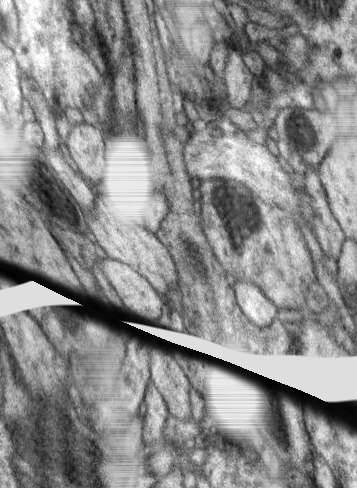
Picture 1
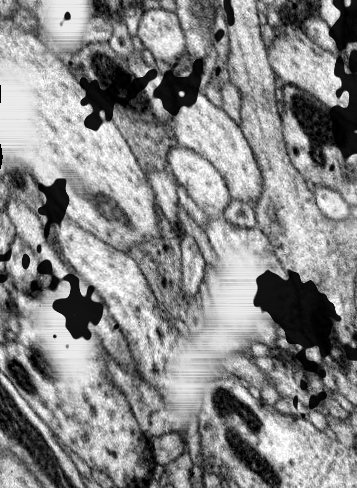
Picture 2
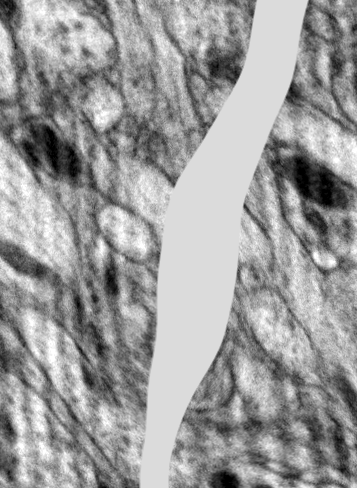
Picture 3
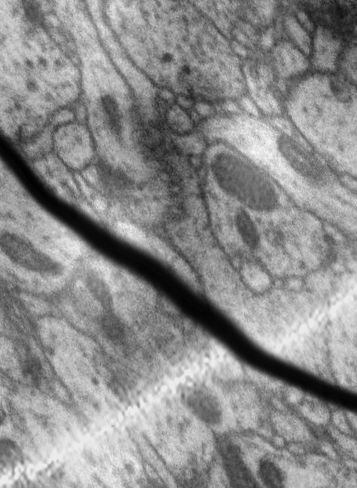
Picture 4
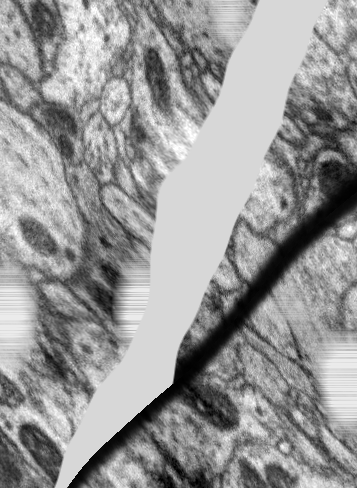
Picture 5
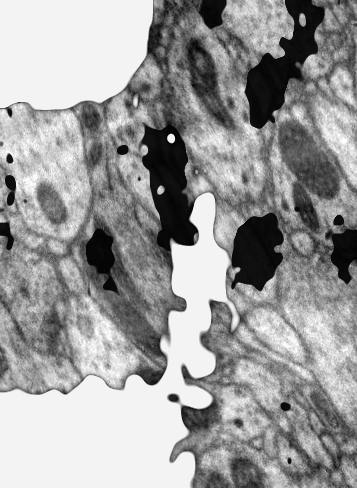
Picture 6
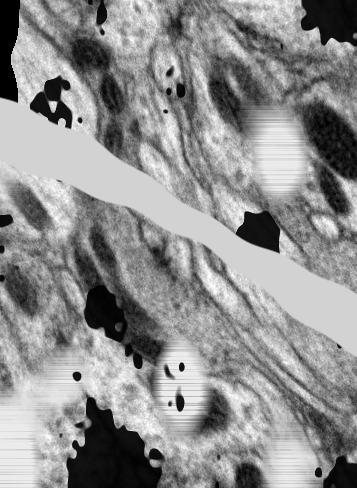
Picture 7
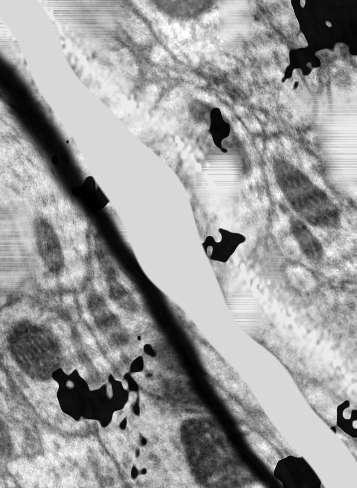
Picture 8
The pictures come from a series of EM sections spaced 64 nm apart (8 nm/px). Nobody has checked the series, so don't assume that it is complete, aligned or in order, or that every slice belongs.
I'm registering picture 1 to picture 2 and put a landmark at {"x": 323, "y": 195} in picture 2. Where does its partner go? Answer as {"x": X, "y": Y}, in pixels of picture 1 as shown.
{"x": 245, "y": 300}

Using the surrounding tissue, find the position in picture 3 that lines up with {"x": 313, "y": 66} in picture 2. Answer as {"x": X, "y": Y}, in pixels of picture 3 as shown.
{"x": 303, "y": 126}

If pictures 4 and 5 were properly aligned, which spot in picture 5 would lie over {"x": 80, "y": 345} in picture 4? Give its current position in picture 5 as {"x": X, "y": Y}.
{"x": 116, "y": 350}

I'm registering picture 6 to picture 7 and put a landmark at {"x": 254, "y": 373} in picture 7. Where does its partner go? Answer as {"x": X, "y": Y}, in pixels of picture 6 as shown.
{"x": 256, "y": 370}

